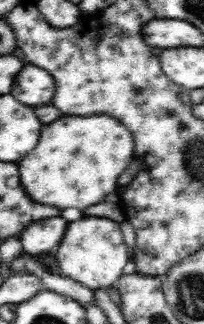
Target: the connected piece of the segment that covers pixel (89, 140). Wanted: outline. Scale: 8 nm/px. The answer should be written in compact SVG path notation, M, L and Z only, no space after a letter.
M105 113L71 115L44 124L37 145L16 164L19 166L21 185L35 201L67 209L101 203L117 189L117 178L134 154L133 132L119 118Z

